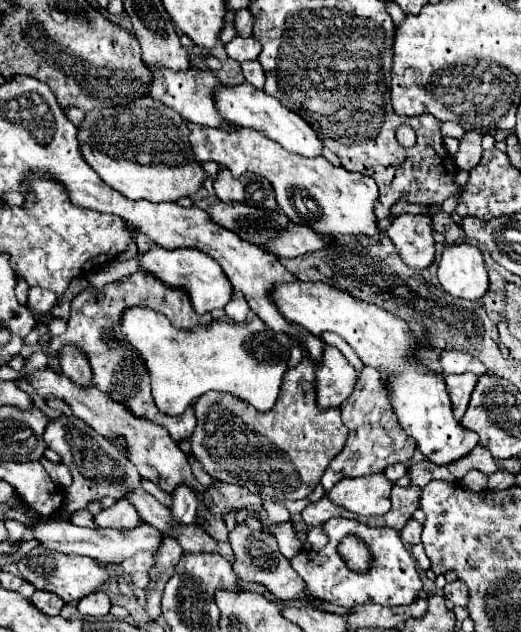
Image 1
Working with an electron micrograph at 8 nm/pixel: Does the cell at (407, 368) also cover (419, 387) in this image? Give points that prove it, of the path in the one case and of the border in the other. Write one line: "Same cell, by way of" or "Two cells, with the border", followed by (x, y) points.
Same cell, by way of (413, 378)

